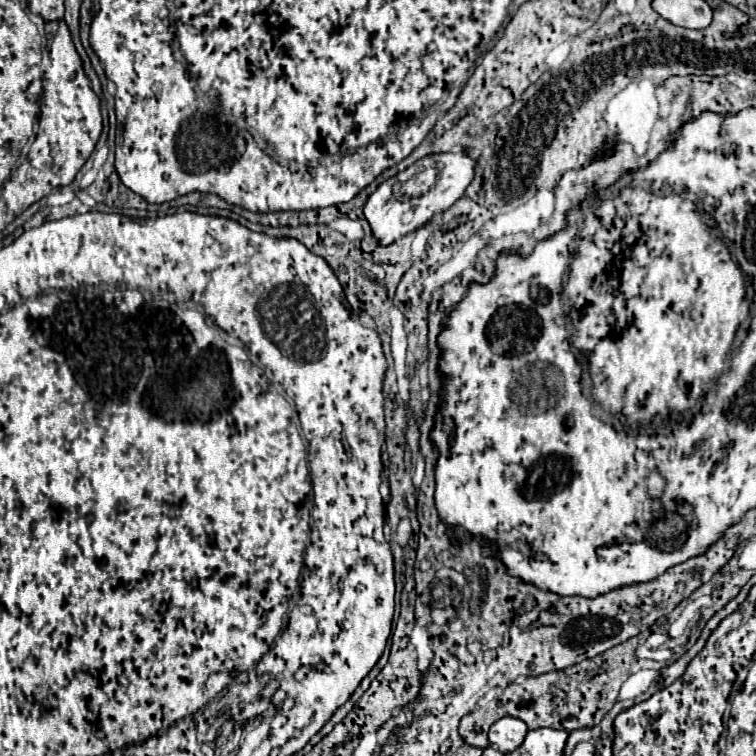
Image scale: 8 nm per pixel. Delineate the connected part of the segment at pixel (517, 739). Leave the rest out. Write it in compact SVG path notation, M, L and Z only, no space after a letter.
M499 718L499 722L495 722L489 728L489 742L491 742L491 746L495 746L503 754L507 754L523 742L527 732L529 732L529 728L523 720L519 720L519 718Z

